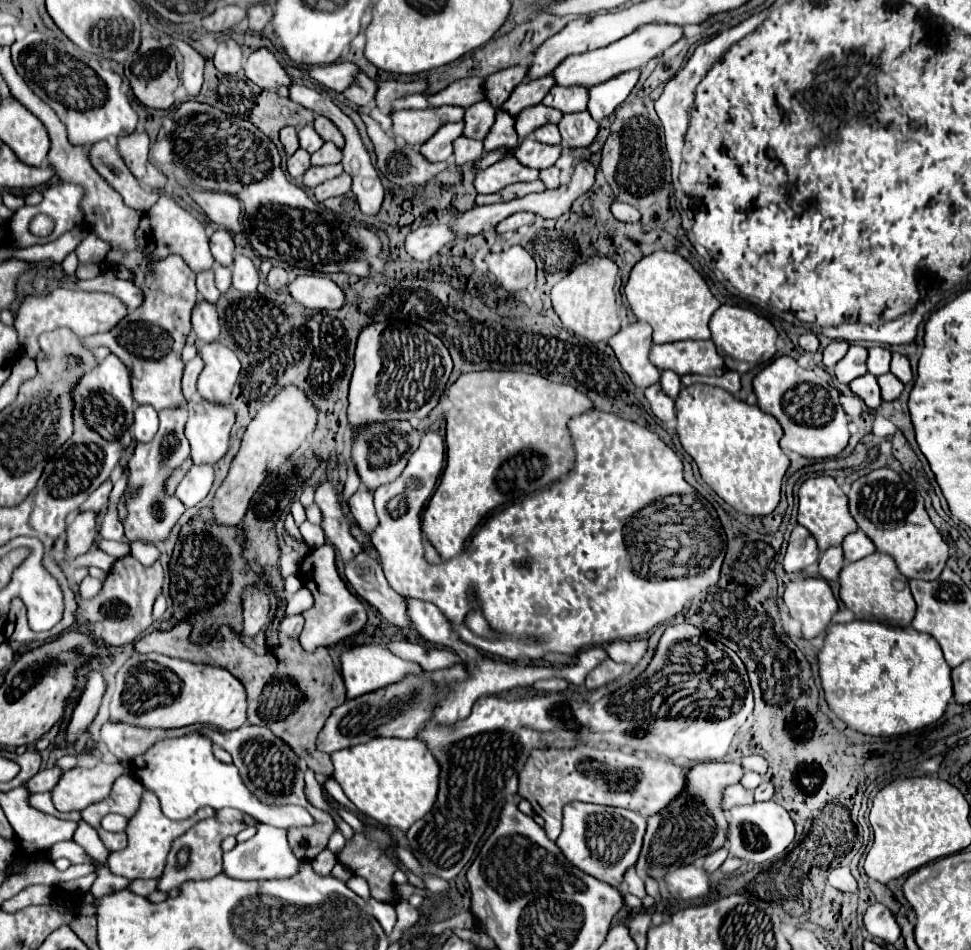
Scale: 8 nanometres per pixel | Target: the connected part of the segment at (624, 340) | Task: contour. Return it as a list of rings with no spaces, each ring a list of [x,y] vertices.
[[[634,322],[614,334],[608,344],[616,352],[622,370],[638,388],[648,388],[660,380],[660,372],[650,364],[648,354],[652,346],[652,328],[646,322]]]

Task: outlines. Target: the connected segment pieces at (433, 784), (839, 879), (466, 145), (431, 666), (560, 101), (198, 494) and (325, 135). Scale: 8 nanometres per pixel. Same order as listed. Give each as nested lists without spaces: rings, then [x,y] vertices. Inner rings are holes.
[[[374,738],[366,744],[352,746],[346,750],[332,752],[332,764],[334,764],[334,780],[342,786],[346,796],[370,818],[374,818],[380,824],[396,826],[400,830],[408,830],[414,822],[422,820],[438,798],[438,786],[440,786],[440,764],[434,758],[434,754],[428,750],[422,740],[402,740],[402,738]]]
[[[846,866],[833,869],[828,875],[827,882],[842,892],[855,893],[858,891],[857,881]]]
[[[464,136],[454,140],[454,164],[458,164],[458,166],[476,162],[482,156],[482,152],[484,152],[482,142],[476,142],[476,140],[470,140]]]
[[[390,642],[390,650],[410,662],[416,662],[422,670],[444,670],[450,666],[450,650],[440,648],[424,648],[412,642]]]
[[[552,86],[542,100],[544,106],[556,108],[562,114],[574,114],[586,110],[586,90],[584,88],[558,88]]]
[[[192,466],[192,470],[184,476],[180,486],[176,488],[176,496],[186,508],[192,508],[208,496],[212,482],[214,482],[214,470],[212,468]]]
[[[316,116],[314,122],[312,122],[312,126],[314,126],[314,130],[320,134],[322,140],[330,140],[330,142],[334,142],[338,148],[342,148],[342,144],[344,144],[342,134],[338,132],[338,128],[336,128],[330,120],[326,120],[326,116]]]

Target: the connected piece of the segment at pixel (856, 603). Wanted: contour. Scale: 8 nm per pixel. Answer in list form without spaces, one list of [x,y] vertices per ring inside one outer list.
[[[874,552],[858,562],[846,564],[840,572],[840,600],[858,620],[878,620],[894,626],[910,626],[916,604],[908,588],[908,578],[900,574],[892,556]]]

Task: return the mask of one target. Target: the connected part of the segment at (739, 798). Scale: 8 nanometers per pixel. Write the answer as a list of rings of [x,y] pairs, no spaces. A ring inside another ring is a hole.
[[[740,784],[728,786],[728,788],[722,792],[722,810],[730,810],[732,806],[738,806],[738,804],[750,804],[750,802],[752,802],[750,792],[746,792]]]

